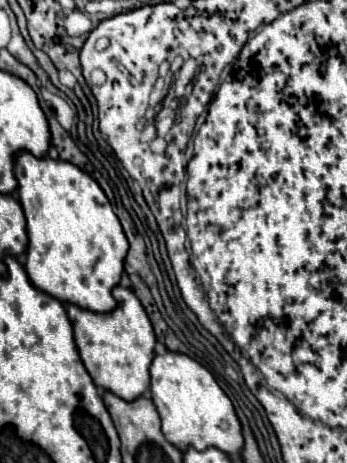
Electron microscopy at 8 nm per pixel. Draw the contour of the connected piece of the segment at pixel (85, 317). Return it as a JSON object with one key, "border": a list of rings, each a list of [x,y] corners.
{"border":[[[117,285],[113,289],[113,297],[117,299],[117,307],[109,313],[95,313],[69,303],[67,315],[73,323],[81,361],[93,377],[95,385],[131,401],[141,397],[149,387],[149,365],[153,359],[155,333],[141,301],[131,289]]]}

